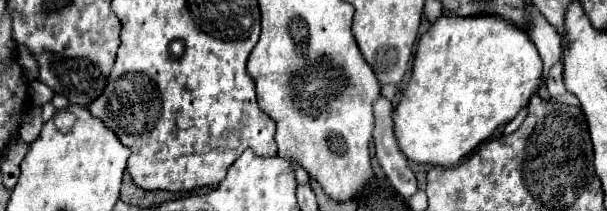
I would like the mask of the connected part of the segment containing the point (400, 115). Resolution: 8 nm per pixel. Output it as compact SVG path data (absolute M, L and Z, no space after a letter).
M440 16L426 34L420 36L412 78L394 110L394 134L404 156L418 164L456 166L466 154L480 146L494 130L508 124L526 108L528 100L542 84L542 60L530 36L500 16Z

